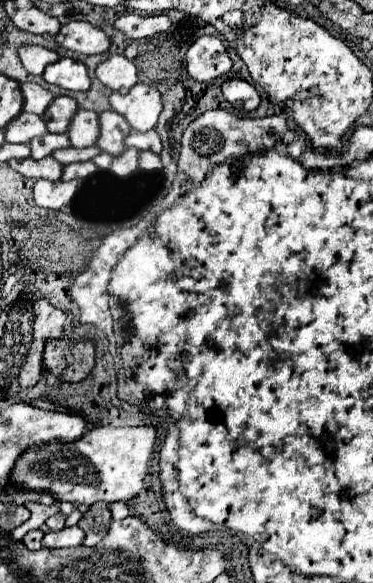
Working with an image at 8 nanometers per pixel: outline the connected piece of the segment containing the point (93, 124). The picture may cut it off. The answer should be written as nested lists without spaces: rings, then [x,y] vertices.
[[[77,111],[69,125],[69,139],[73,147],[91,147],[99,137],[99,113],[95,111]]]

